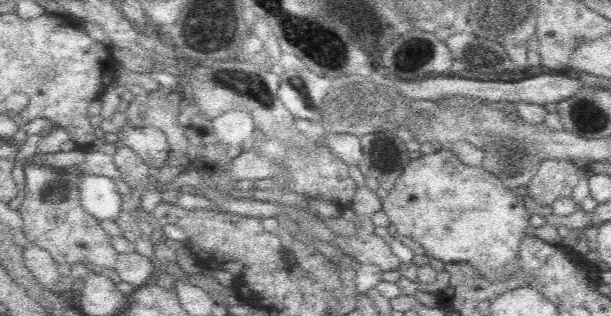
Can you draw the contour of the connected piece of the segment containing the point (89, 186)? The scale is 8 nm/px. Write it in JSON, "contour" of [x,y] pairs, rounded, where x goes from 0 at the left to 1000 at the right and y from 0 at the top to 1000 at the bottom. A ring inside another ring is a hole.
{"contour":[[[136,551],[131,585],[133,655],[164,703],[190,696],[196,677],[200,623],[185,563]]]}

